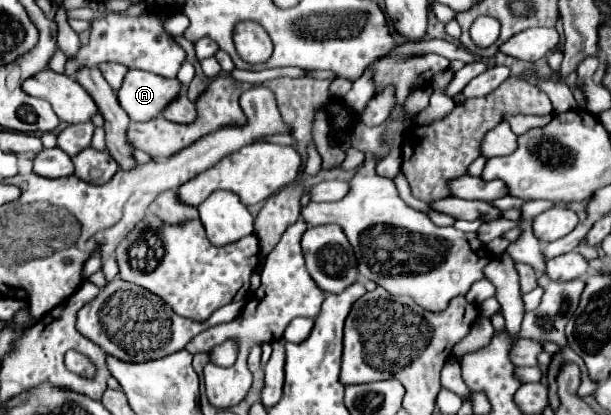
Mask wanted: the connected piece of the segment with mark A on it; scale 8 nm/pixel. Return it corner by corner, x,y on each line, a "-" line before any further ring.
129,69
117,93
121,107
131,121
149,121
181,93
177,79
165,79
139,69

